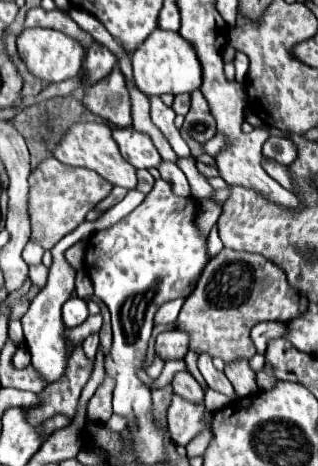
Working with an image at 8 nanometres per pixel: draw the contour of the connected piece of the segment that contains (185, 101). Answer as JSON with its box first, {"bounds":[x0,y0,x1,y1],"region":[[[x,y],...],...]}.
{"bounds":[171,93,191,115],"region":[[[183,93],[183,95],[177,95],[175,97],[175,101],[173,101],[171,107],[173,107],[173,111],[177,115],[185,115],[189,111],[189,103],[191,103],[191,97],[187,93]]]}

